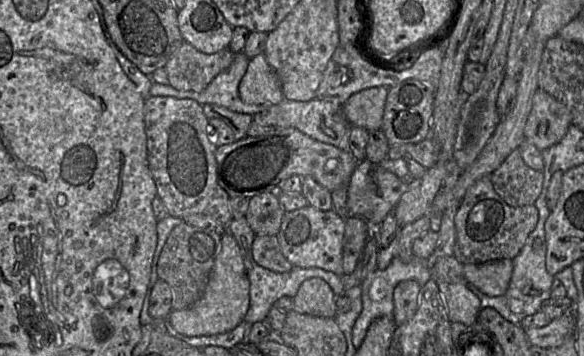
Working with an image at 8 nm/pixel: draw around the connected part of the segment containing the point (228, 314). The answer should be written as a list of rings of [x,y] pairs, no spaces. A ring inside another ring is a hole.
[[[229,233],[221,235],[221,251],[210,272],[201,298],[190,308],[172,310],[166,321],[187,337],[212,336],[229,332],[243,322],[250,304],[250,283],[244,257],[236,239]]]

